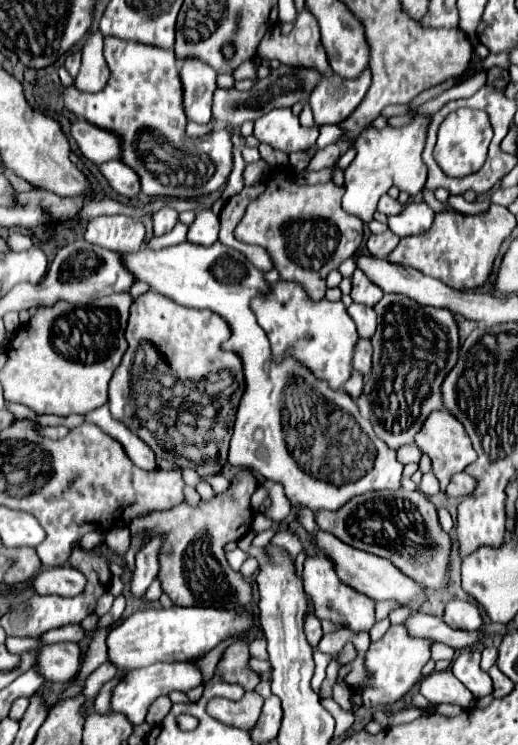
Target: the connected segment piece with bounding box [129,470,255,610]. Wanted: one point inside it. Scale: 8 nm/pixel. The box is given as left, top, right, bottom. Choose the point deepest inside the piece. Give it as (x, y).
(194, 571)

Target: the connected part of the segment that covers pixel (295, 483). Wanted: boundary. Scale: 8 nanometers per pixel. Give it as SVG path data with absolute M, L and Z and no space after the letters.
M183 242L177 246L161 248L161 250L141 250L137 254L123 254L121 256L125 268L135 276L137 282L149 284L155 292L171 298L173 302L197 308L197 310L211 310L227 320L233 334L223 344L225 350L233 350L243 360L245 372L245 392L237 410L235 432L230 440L229 458L227 462L235 468L249 468L273 480L285 488L285 496L291 502L289 522L299 518L299 508L309 508L311 512L319 510L339 510L349 498L357 494L371 492L371 490L399 490L401 488L401 472L403 464L397 462L395 450L391 450L385 442L381 442L371 422L361 418L355 400L341 392L331 390L325 382L317 380L307 368L303 368L295 360L285 360L275 364L269 350L269 340L265 332L255 320L253 310L249 308L251 298L261 296L267 292L267 282L263 280L263 272L259 272L241 252L227 248L221 242L213 246L197 246L193 242Z

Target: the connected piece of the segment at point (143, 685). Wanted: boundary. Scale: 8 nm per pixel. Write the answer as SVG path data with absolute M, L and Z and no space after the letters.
M157 662L153 666L147 666L147 668L139 668L139 670L131 670L127 672L119 684L111 690L111 708L115 712L121 712L125 714L133 724L141 724L147 716L147 710L149 706L159 698L159 696L165 696L169 694L171 690L181 690L181 692L187 692L195 686L201 684L201 672L191 664L167 664L167 662Z

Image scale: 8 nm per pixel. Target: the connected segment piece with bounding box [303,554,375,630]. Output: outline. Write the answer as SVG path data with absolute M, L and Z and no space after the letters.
M317 554L317 556L309 556L305 560L305 568L303 568L303 584L305 584L305 592L309 594L313 606L329 606L329 620L331 622L343 622L343 626L351 628L351 630L371 630L371 626L375 624L375 602L353 590L351 586L347 586L345 582L339 580L333 562L325 556L325 554Z

